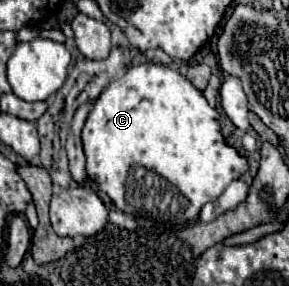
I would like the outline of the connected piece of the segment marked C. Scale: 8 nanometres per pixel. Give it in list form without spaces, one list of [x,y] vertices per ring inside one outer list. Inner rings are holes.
[[[140,63],[130,67],[120,79],[114,79],[100,93],[82,129],[88,177],[98,181],[98,187],[126,215],[162,223],[168,221],[172,225],[198,221],[202,205],[216,201],[230,181],[238,179],[250,169],[248,157],[240,155],[236,147],[226,143],[216,117],[218,111],[208,105],[202,91],[198,91],[178,71],[156,63]]]

